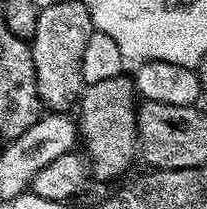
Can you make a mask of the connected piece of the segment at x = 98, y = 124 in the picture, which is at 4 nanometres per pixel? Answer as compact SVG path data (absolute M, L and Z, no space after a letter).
M122 74L115 78L103 78L103 82L85 84L79 97L79 136L83 141L87 168L97 180L120 181L125 171L138 155L137 147L137 105L139 97L133 87L132 75Z

